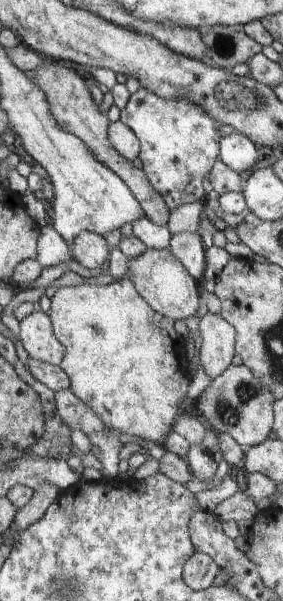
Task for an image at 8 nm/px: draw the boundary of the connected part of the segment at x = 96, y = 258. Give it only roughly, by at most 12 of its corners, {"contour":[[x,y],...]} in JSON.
{"contour":[[84,231],[72,242],[71,256],[84,268],[108,258],[102,235]]}

